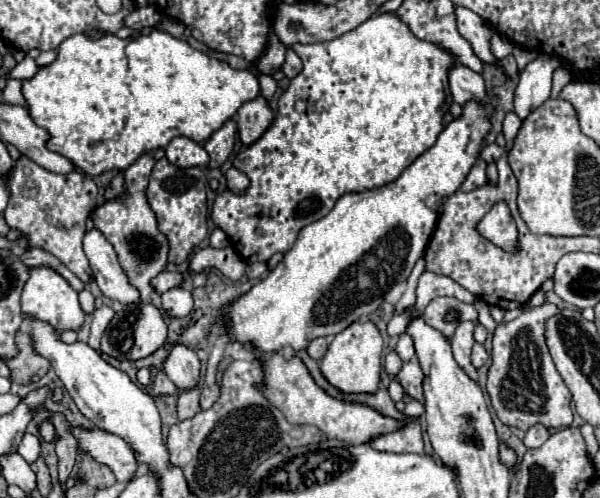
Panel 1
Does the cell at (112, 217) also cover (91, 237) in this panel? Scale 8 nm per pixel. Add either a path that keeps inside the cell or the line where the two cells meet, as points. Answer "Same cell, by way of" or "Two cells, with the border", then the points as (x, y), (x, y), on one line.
Two cells, with the border (95, 227), (112, 244), (120, 261), (121, 269), (124, 269), (124, 272), (128, 275), (130, 284), (133, 284), (140, 291), (141, 300)

